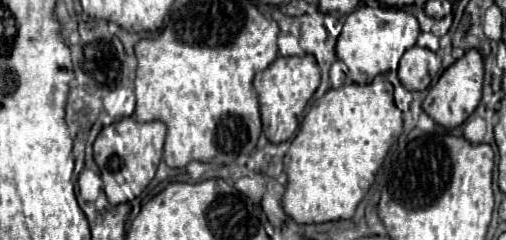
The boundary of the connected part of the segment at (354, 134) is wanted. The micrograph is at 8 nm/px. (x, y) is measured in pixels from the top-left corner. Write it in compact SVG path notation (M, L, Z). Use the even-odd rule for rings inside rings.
M378 75L368 85L352 83L330 89L312 103L284 161L288 183L282 205L296 223L326 223L354 215L390 145L402 133L402 113L395 105L393 90L390 81Z

